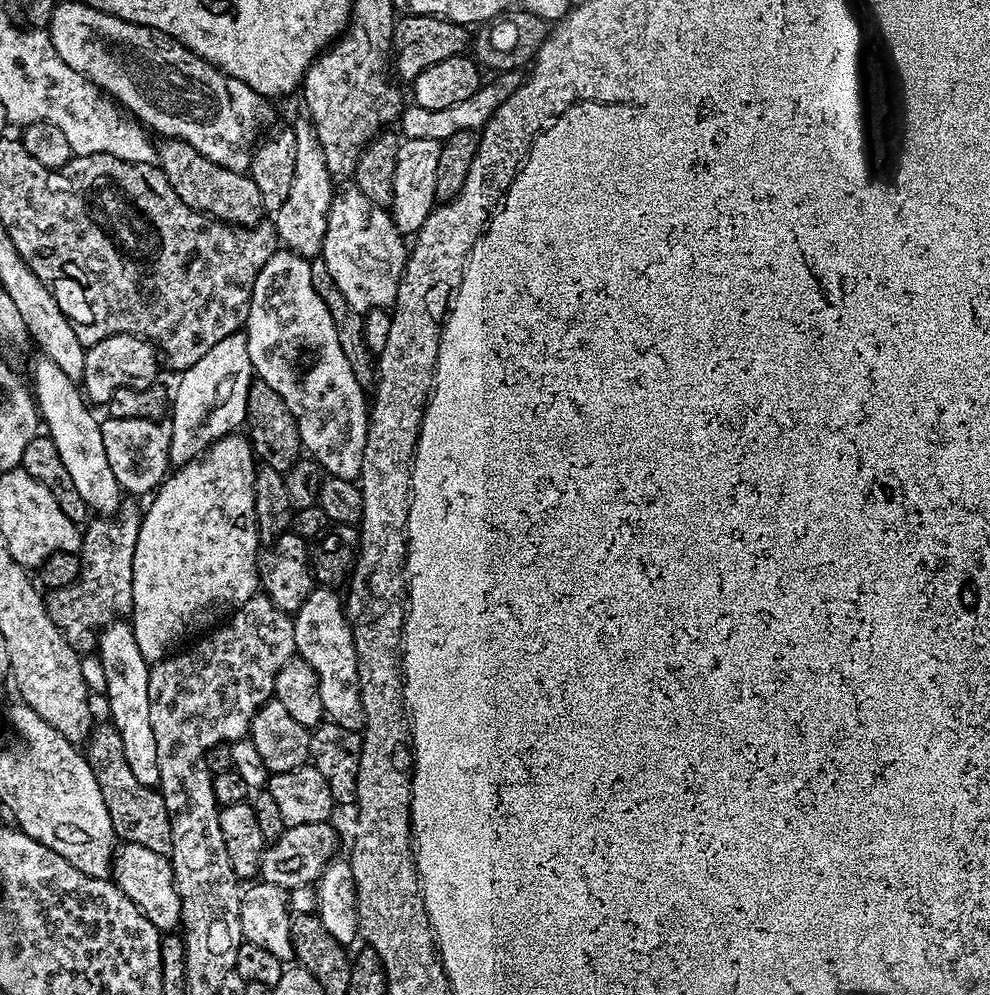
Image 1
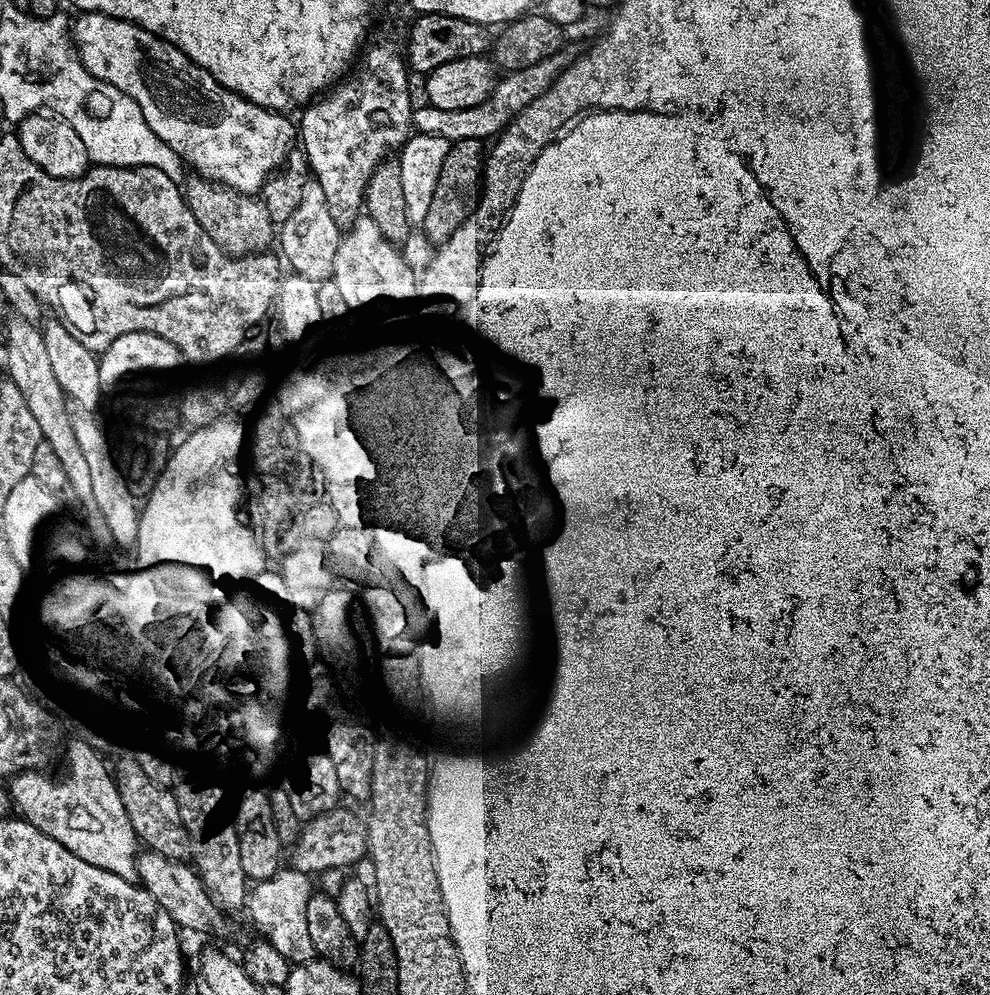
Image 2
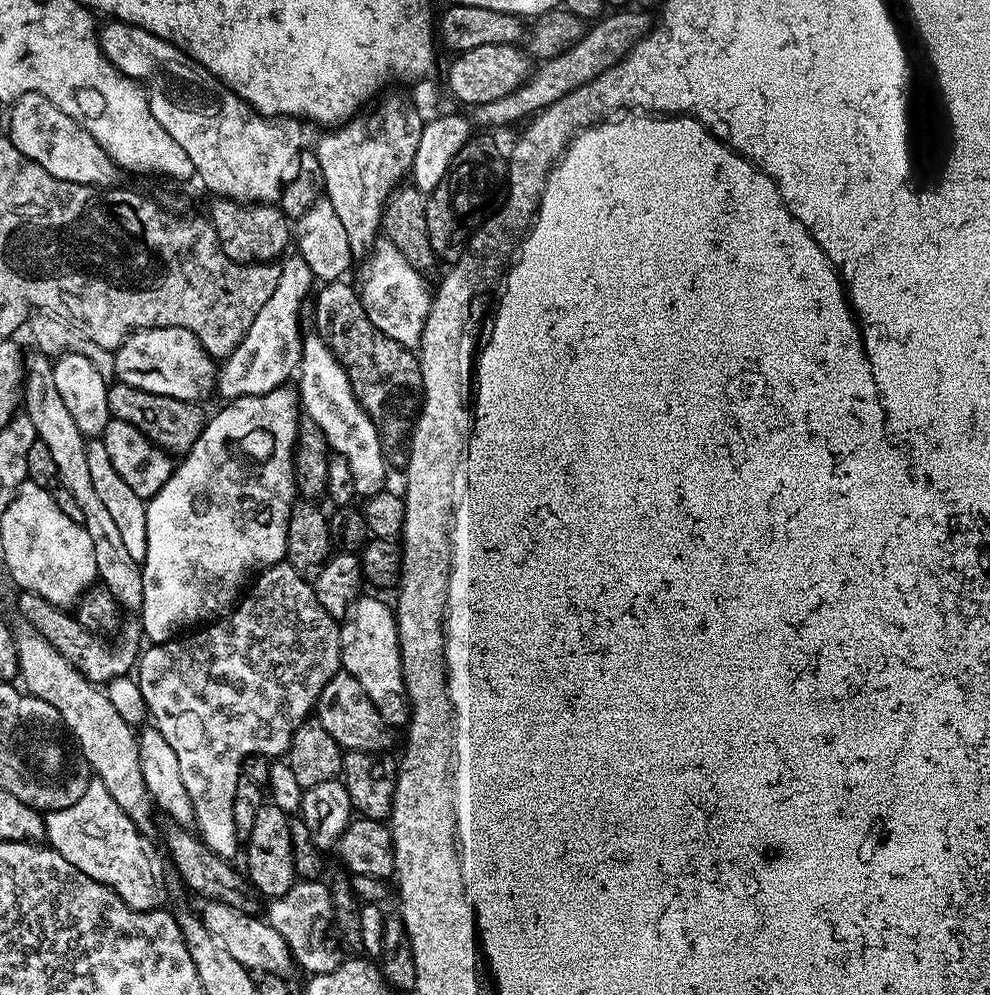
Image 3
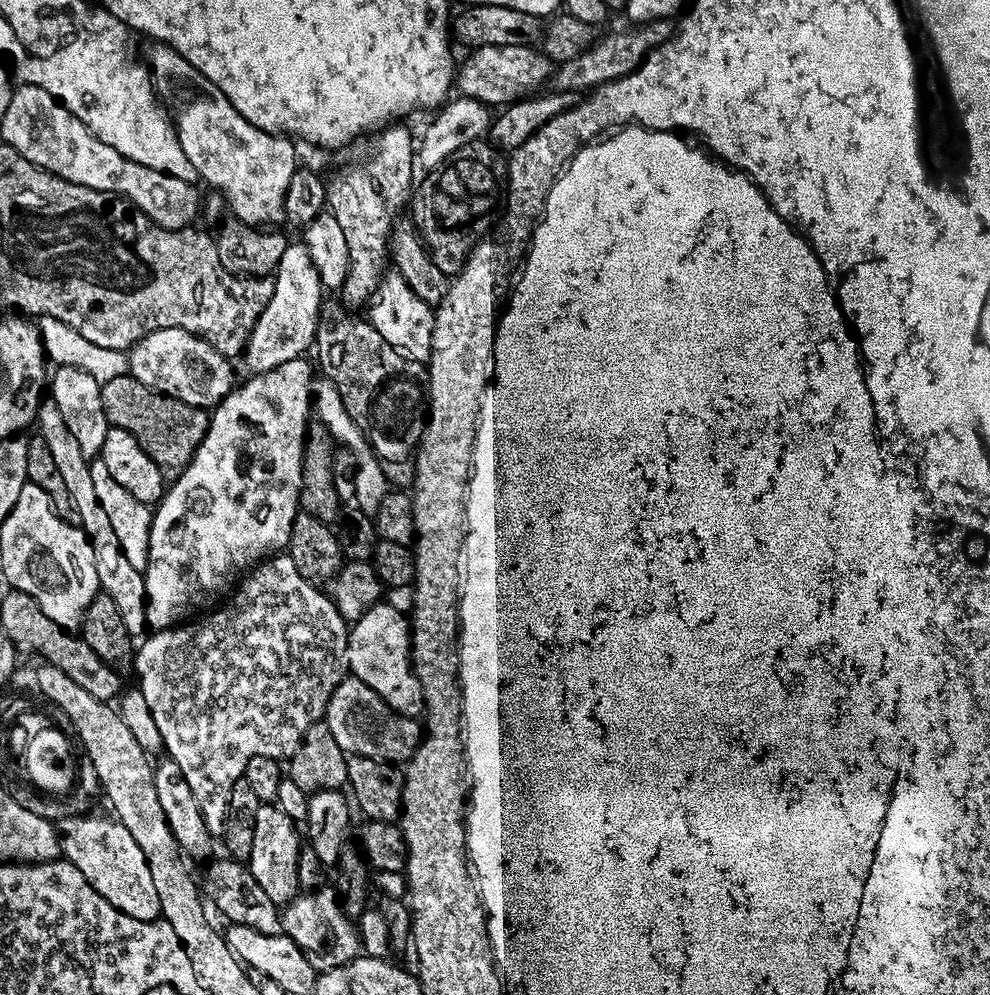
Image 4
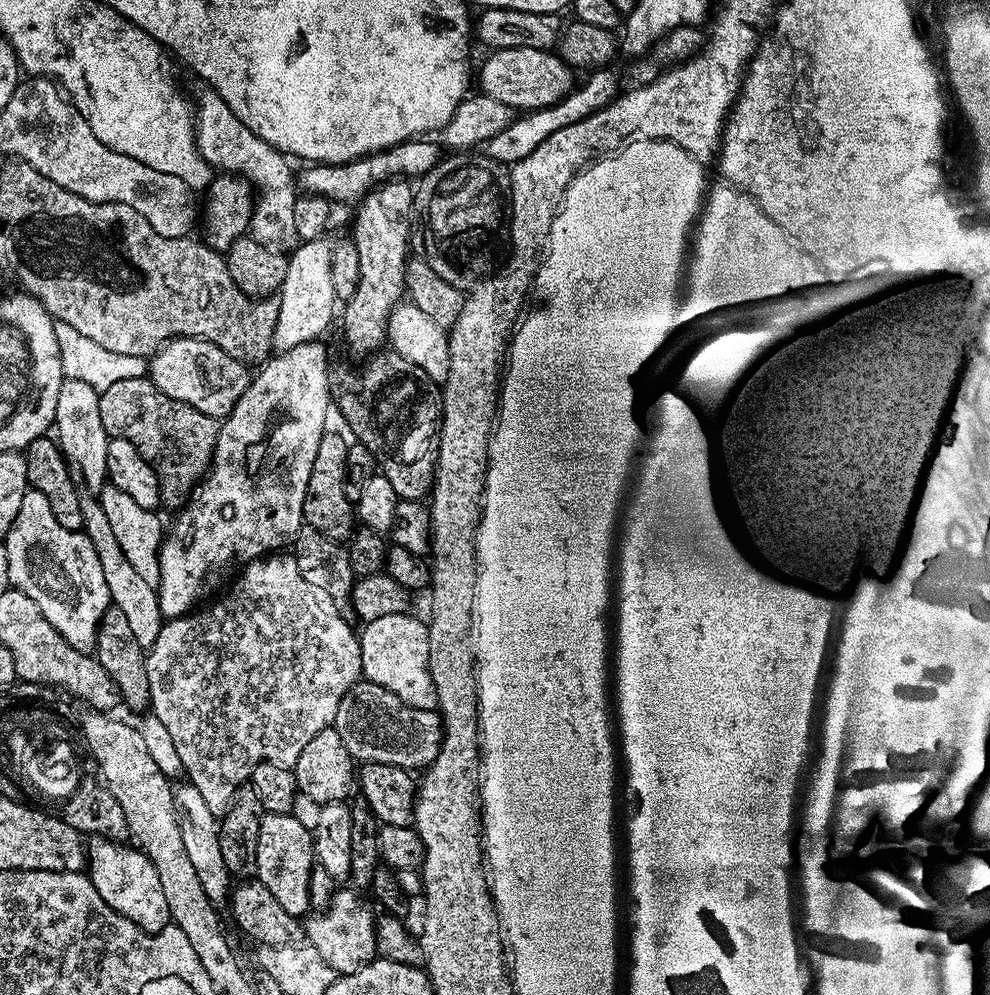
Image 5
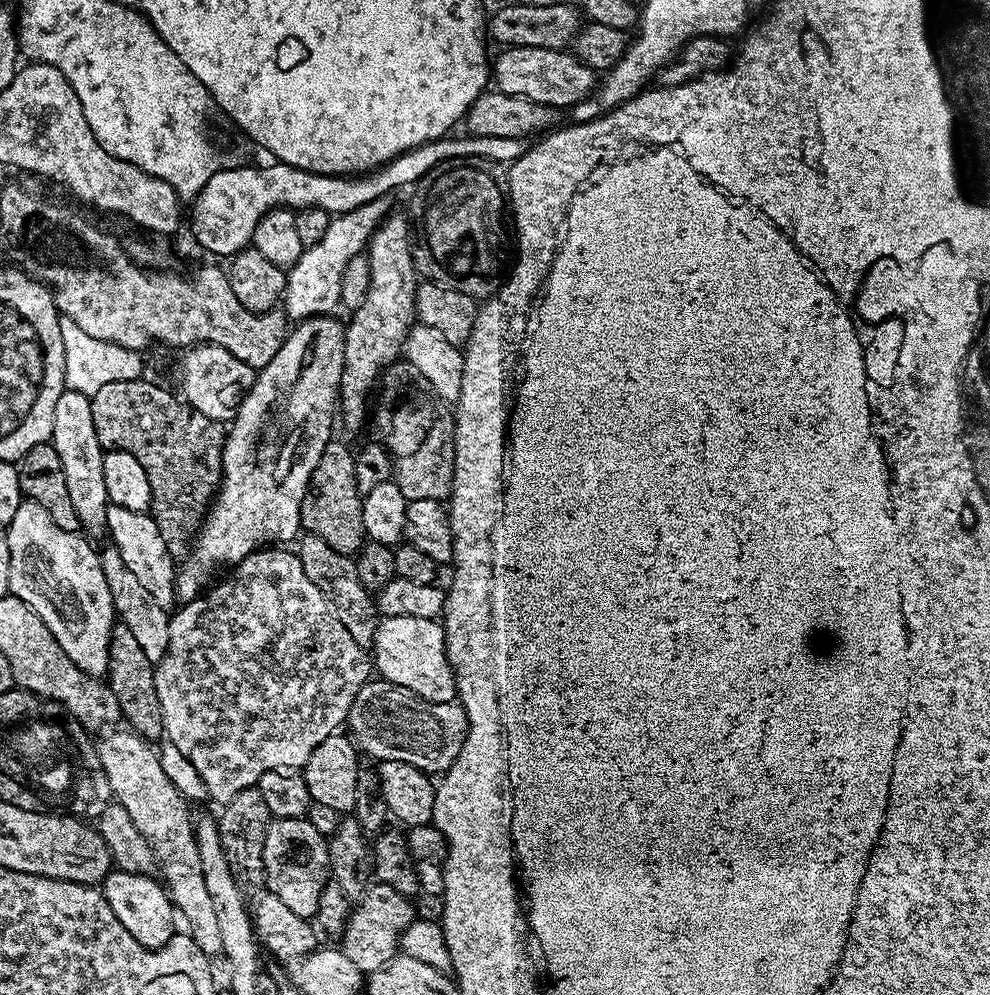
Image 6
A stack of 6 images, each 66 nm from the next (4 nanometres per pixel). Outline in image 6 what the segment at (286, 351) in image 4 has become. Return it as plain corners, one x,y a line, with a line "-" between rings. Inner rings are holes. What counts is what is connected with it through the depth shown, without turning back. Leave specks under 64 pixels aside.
381,199
367,202
348,213
333,215
326,234
317,244
309,244
304,253
286,272
286,291
282,297
282,307
293,321
307,320
310,316
323,316
335,313
337,304
341,303
342,274
355,256
367,249
376,229
384,223
389,215
388,200

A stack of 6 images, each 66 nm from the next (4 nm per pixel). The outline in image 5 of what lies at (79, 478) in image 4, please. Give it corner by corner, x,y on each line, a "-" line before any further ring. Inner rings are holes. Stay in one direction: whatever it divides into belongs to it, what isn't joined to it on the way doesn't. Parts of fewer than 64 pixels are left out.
80,496
82,506
82,518
84,519
85,534
90,538
94,550
98,554
98,562
102,565
102,575
106,578
106,586
110,590
112,604
118,610
122,610
126,623
130,626
134,638
138,638
138,646
145,650
154,646
155,639
158,638
162,625
160,614
160,600
157,589
146,578
141,578
130,566
130,561
126,559
126,554
122,554
122,546
118,546
118,538
114,538
114,530
110,526
110,521
106,518
106,510
102,510
99,499

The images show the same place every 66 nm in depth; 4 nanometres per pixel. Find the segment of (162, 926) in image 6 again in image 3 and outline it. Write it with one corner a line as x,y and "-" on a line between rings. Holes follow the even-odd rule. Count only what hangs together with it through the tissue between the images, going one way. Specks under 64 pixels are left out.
93,778
88,783
84,796
72,806
47,811
44,816
44,828
47,843
55,852
62,854
62,858
66,858
70,866
78,866
82,874
102,882
107,888
113,888
124,906
138,912
154,912
161,907
162,896
159,891
156,893
156,876
152,873
152,860
144,849
143,838
140,837
143,836
141,829
118,806
118,802
115,802
101,780

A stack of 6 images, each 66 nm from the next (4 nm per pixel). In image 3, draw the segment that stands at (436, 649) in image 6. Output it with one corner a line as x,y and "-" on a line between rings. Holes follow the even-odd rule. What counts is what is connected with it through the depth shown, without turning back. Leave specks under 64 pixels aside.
360,594
348,608
340,627
340,667
357,680
358,685
377,708
382,719
403,725
409,714
400,665
399,635
393,609
372,596

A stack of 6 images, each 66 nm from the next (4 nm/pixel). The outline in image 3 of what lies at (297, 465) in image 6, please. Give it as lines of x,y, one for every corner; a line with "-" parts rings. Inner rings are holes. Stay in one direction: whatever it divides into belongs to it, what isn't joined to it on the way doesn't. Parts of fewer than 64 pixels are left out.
288,386
269,388
264,396
240,396
237,400
227,401
221,412
207,417
206,423
200,429
200,437
194,442
189,452
183,453
184,460
172,469
172,477
158,490
158,494
146,504
146,554
142,561
142,606
138,613
138,621
143,629
143,635
152,644
164,643
185,630
195,629
205,622
211,622
223,617
240,600
244,579
253,575
252,568
263,570
283,561
288,554
288,519
298,493
292,470
293,448
296,447
298,396

